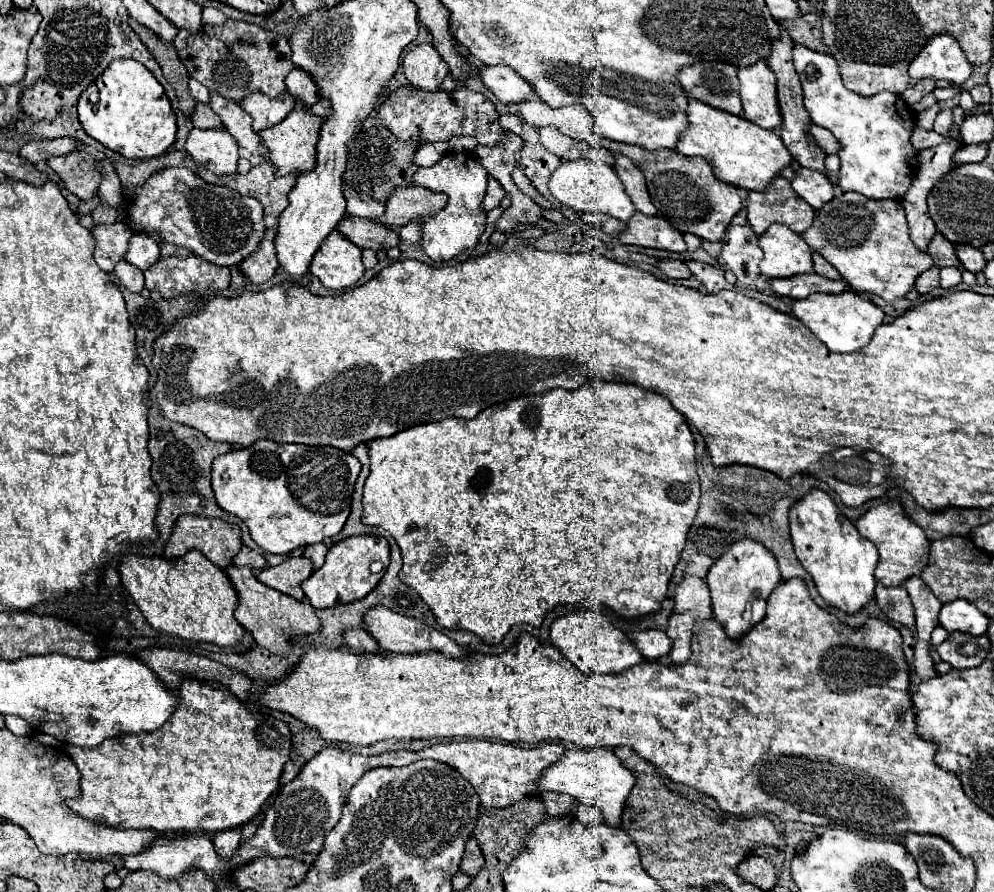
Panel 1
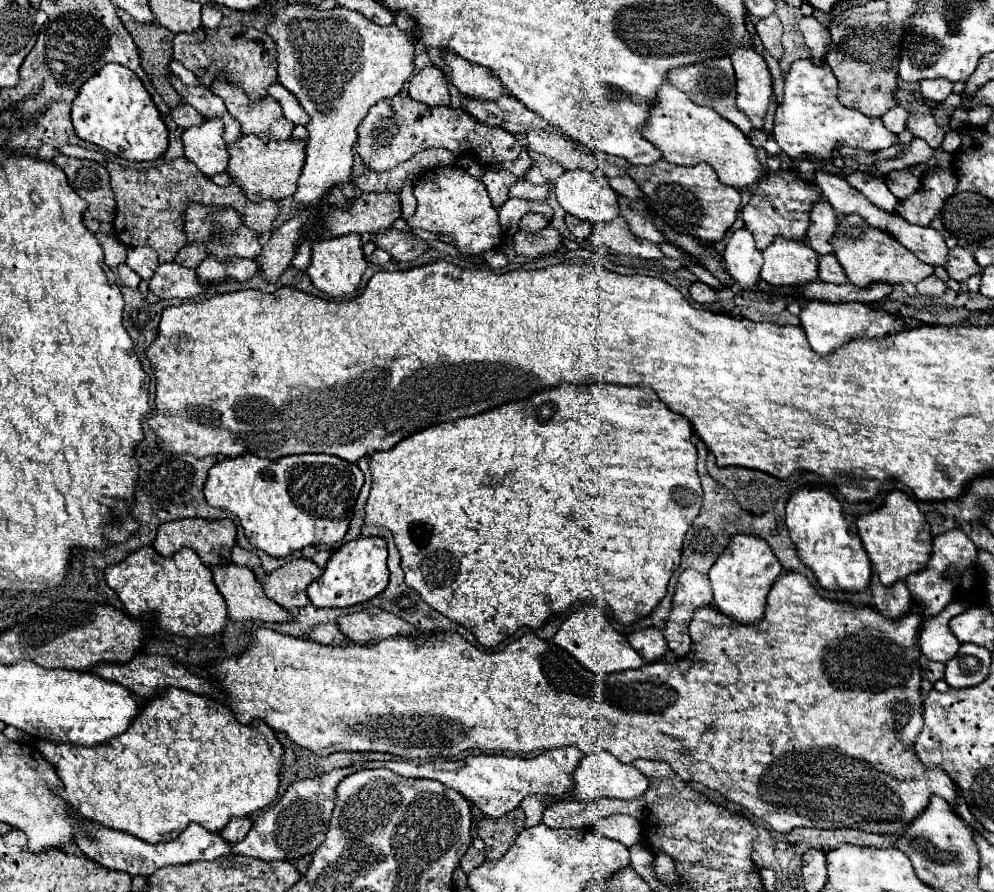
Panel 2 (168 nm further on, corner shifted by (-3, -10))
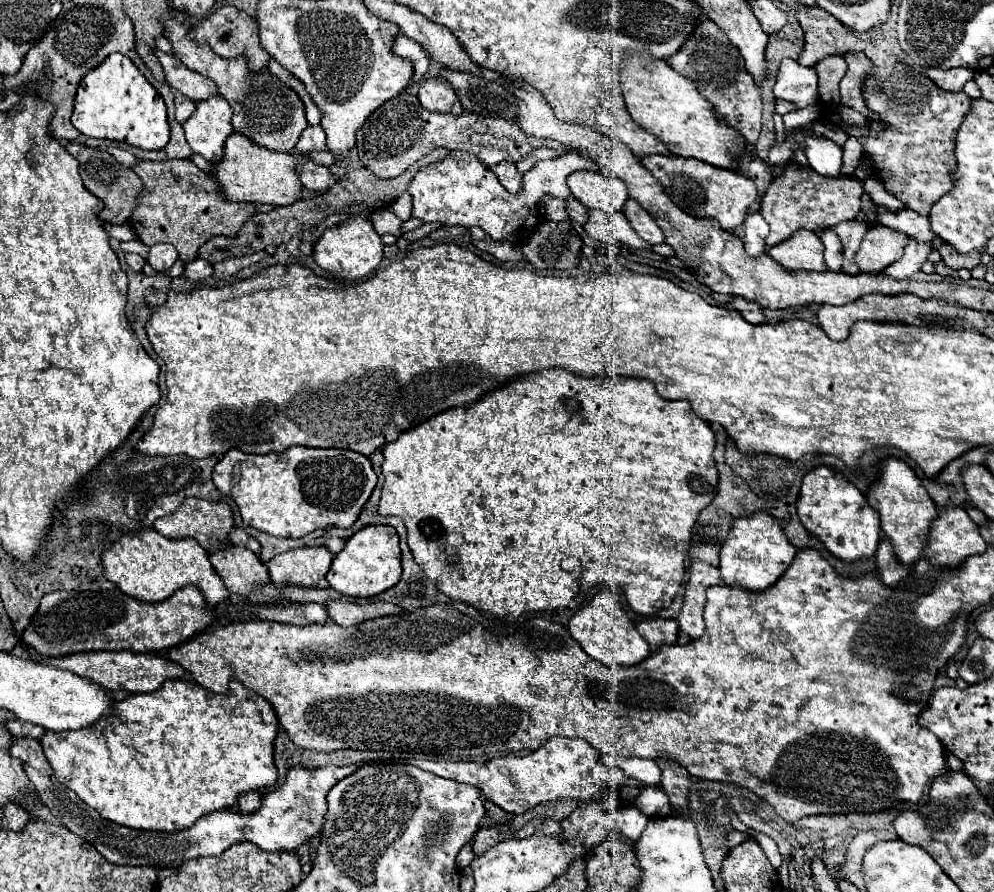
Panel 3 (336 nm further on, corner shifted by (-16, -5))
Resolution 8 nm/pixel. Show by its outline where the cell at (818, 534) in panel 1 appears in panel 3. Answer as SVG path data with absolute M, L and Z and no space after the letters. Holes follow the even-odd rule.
M818 467L806 473L798 497L798 517L802 525L818 537L824 547L842 563L872 559L880 545L880 521L876 511L868 507L866 497L842 473L830 467Z

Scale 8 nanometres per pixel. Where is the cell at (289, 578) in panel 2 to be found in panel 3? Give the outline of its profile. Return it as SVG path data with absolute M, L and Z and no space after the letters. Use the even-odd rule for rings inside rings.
M302 547L276 555L268 561L268 571L276 587L328 587L326 573L332 565L334 555L326 547Z

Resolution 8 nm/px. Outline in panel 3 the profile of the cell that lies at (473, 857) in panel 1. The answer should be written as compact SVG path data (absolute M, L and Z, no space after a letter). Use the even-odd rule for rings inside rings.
M480 827L474 841L472 841L472 851L480 857L484 855L488 849L492 849L496 843L500 843L500 835L494 827Z

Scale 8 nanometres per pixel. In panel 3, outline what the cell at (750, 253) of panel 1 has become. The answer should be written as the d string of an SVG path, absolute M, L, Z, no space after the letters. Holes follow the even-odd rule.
M752 213L744 221L744 249L750 257L760 257L766 253L766 237L768 237L768 223L762 219L760 213Z

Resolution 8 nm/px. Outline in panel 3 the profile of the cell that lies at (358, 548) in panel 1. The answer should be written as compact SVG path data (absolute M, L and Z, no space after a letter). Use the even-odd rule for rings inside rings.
M368 525L360 533L346 541L346 547L334 557L334 563L326 575L330 587L348 597L372 597L378 595L400 581L400 547L394 527L388 525Z

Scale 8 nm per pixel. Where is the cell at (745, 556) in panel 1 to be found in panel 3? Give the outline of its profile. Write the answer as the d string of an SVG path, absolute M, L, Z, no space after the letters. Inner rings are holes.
M768 513L740 517L732 523L732 531L720 551L722 579L730 587L748 591L766 591L772 587L796 557L796 547L782 535L780 525Z

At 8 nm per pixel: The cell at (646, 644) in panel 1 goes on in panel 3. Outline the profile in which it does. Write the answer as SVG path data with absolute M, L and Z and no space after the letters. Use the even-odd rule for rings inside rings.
M650 619L650 621L640 621L636 625L640 635L652 645L652 647L662 647L662 645L674 645L678 637L678 623L676 619Z

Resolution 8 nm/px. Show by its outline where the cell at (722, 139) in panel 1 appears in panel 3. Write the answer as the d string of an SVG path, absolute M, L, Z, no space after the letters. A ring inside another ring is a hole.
M630 55L622 63L622 93L632 119L656 135L672 155L696 157L724 169L740 169L740 159L746 153L746 139L736 127L728 127L726 119L716 113L712 103L696 89L696 85L674 71L668 61L658 61L650 55Z

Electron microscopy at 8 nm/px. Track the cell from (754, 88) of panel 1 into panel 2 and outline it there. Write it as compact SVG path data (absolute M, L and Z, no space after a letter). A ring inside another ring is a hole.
M739 48L731 54L731 64L737 78L737 108L755 128L761 128L773 88L769 68L755 48Z

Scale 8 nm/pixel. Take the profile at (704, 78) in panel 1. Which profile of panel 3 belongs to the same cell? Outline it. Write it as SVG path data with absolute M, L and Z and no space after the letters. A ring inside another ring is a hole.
M704 21L696 29L696 33L688 39L688 45L682 45L682 49L668 59L668 63L684 77L688 77L692 83L696 83L698 91L714 105L718 115L722 115L728 125L738 127L738 131L746 137L748 143L754 143L762 131L762 97L752 83L752 77L748 75L744 67L744 59L736 47L732 47L730 39L724 35L724 31L714 21Z

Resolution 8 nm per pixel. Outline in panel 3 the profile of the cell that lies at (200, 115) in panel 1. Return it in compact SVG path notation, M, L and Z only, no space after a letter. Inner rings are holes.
M176 95L174 103L176 103L176 121L178 123L186 123L196 111L194 99L188 99L186 95Z

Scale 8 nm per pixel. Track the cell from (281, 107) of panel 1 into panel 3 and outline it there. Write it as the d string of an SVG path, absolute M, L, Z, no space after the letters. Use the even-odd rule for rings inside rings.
M174 13L164 17L162 23L166 27L166 37L170 39L170 43L174 47L174 55L186 67L210 77L216 83L220 95L230 103L230 107L234 109L232 125L238 133L250 137L254 143L258 143L266 149L272 149L272 151L292 151L294 149L300 133L308 127L308 121L304 117L304 105L292 89L284 87L268 71L252 73L246 65L246 57L224 59L224 57L218 57L210 47L198 45L196 41L188 39L190 25L178 23L174 19Z

